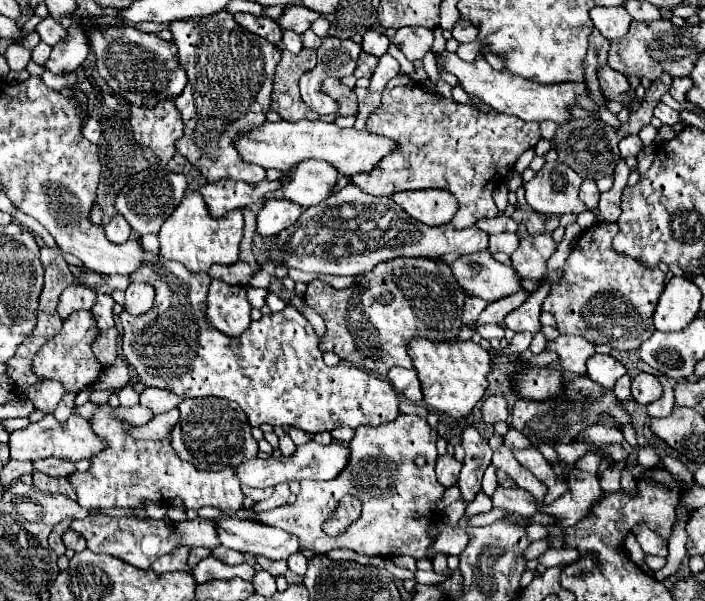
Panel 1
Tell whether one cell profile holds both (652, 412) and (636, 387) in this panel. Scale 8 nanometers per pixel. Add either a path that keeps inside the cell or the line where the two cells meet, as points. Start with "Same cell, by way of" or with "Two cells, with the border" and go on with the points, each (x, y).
Two cells, with the border (648, 405), (659, 400), (663, 394), (663, 385), (659, 382), (658, 376), (655, 373)

